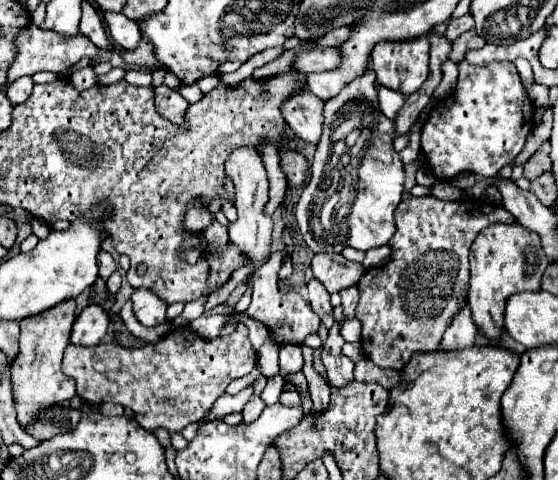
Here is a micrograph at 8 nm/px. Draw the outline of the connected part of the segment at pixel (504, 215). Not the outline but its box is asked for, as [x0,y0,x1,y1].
[355,195,513,369]

